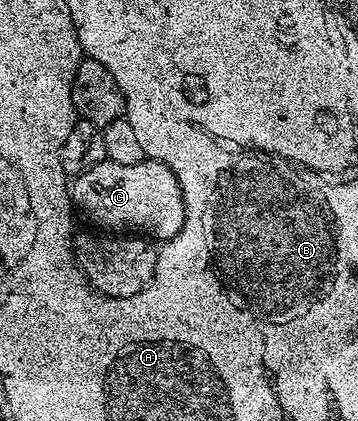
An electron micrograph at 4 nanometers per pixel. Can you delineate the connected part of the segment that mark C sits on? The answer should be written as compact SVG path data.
M152 158L131 166L108 159L99 162L72 177L71 195L74 205L80 211L82 208L101 230L132 230L164 242L179 234L185 221L181 184L167 165Z

